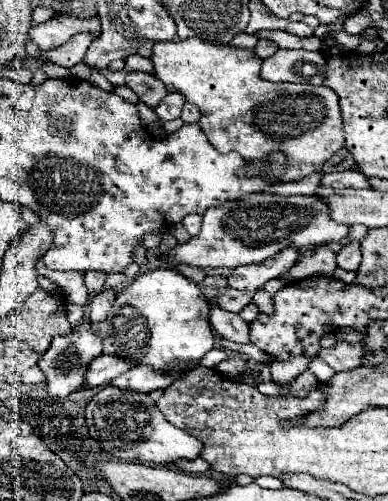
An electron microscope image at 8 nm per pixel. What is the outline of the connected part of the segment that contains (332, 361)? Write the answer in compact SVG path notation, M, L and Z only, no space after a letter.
M336 342L332 348L322 348L318 352L318 358L322 358L328 366L332 366L336 372L354 370L360 366L362 358L362 344L350 344L350 342Z

